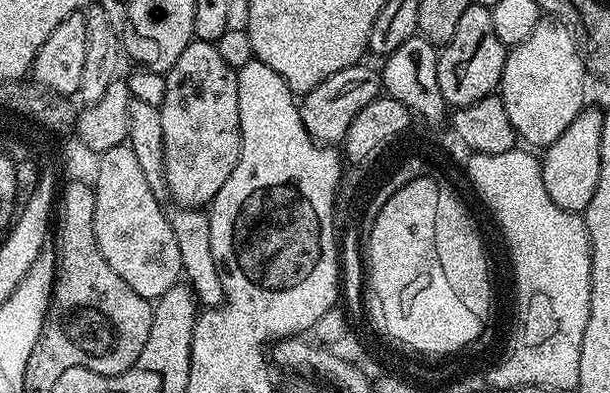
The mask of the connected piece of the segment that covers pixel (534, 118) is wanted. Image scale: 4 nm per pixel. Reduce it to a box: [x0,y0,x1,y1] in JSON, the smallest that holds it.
[500,19,588,147]

